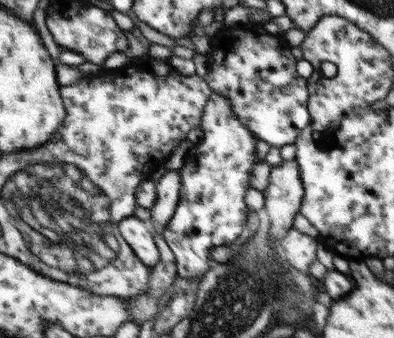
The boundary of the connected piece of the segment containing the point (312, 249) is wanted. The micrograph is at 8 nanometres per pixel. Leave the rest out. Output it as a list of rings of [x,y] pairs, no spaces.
[[[294,228],[281,240],[282,257],[301,272],[309,272],[309,266],[317,260],[319,242]]]

